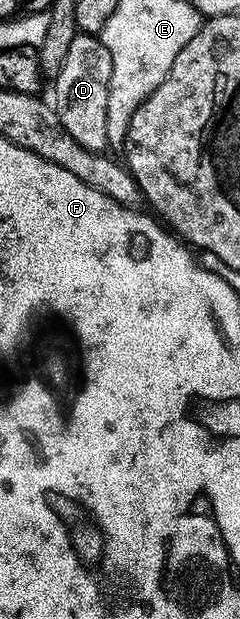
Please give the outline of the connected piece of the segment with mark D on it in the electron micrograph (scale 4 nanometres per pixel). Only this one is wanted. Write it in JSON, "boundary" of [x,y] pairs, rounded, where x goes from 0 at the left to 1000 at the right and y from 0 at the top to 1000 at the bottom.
{"boundary":[[[317,55],[317,60],[288,63],[275,97],[258,102],[254,118],[225,131],[225,173],[292,223],[308,223],[325,236],[379,246],[429,247],[450,239],[442,158],[458,158],[463,118],[458,81],[442,81],[413,57]]]}

